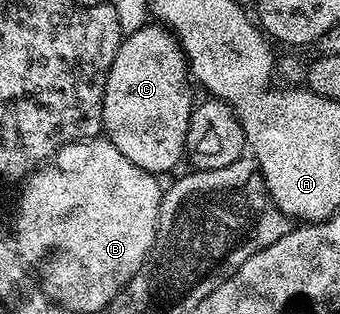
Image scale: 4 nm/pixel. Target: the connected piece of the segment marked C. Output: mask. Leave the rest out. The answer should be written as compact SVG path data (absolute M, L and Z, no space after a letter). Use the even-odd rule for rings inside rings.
M145 25L127 34L112 61L102 102L102 129L132 165L162 177L186 153L186 134L192 110L192 76L186 54L171 31L161 25Z

